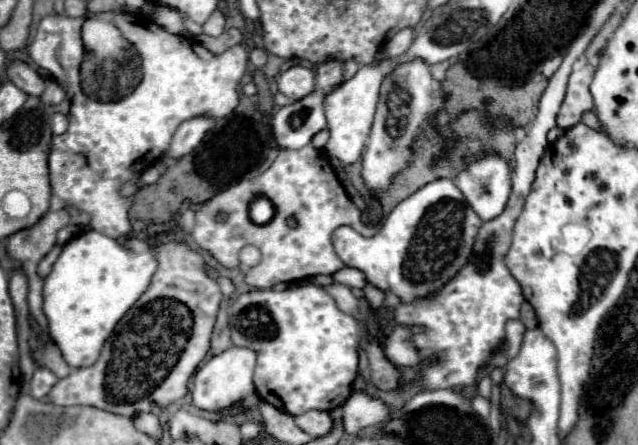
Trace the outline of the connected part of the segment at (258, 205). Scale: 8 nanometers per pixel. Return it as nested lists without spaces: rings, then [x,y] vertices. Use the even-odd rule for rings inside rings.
[[[257,198],[249,208],[249,216],[251,216],[251,220],[255,224],[269,222],[273,218],[273,214],[275,214],[275,210],[273,210],[273,206],[271,206],[271,202],[267,198]]]

